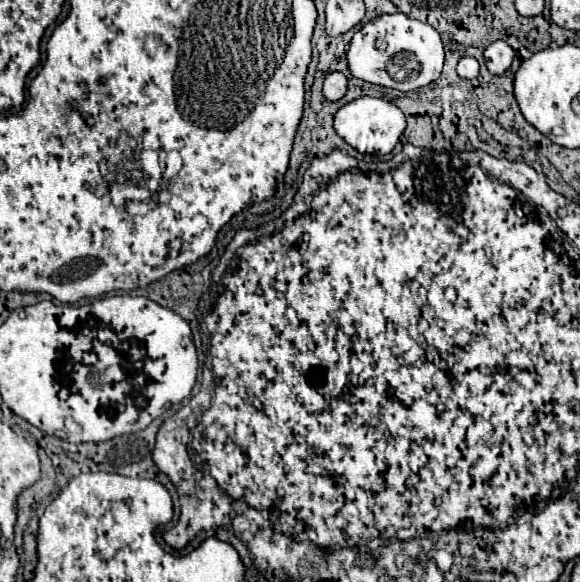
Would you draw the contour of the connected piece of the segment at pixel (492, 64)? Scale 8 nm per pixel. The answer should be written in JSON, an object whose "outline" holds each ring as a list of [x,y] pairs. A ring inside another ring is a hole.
{"outline":[[[497,40],[489,44],[485,50],[485,64],[489,72],[495,76],[503,76],[511,68],[513,58],[515,58],[515,50],[505,40]]]}

